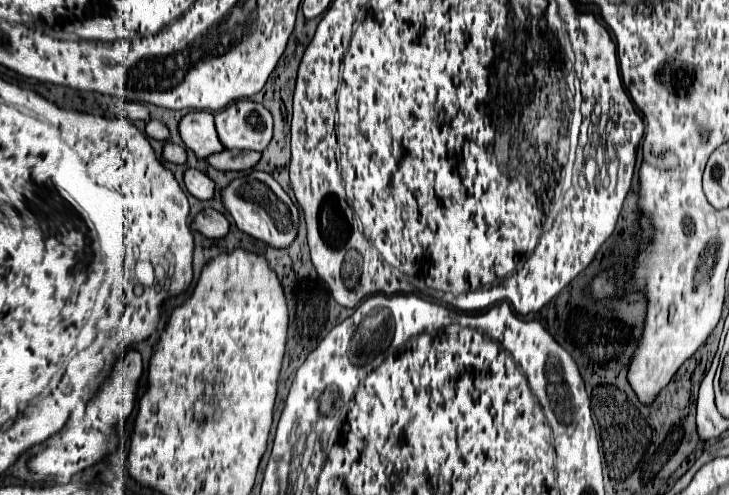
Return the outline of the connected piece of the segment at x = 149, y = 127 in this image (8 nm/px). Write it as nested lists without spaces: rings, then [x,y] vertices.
[[[150,120],[150,123],[146,124],[145,131],[149,132],[149,138],[157,139],[159,141],[168,141],[170,139],[170,131],[164,123],[160,121]]]

